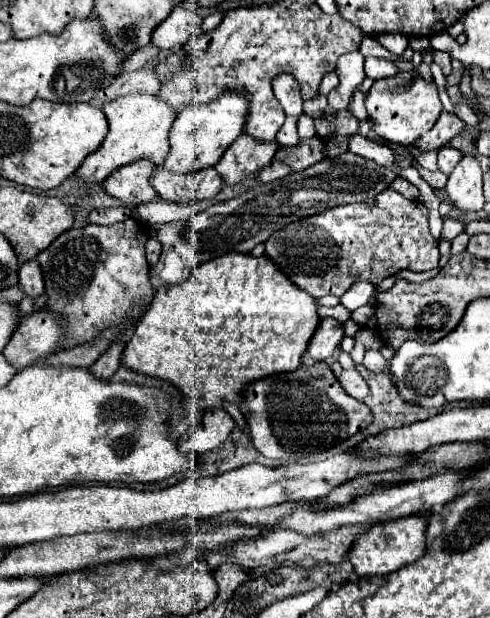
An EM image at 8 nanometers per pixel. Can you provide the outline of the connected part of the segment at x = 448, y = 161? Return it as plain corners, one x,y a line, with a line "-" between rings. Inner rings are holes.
445,144
441,150
439,150
439,170
449,174
453,172
453,168
457,166
457,162
461,160
461,152
451,148
449,144

